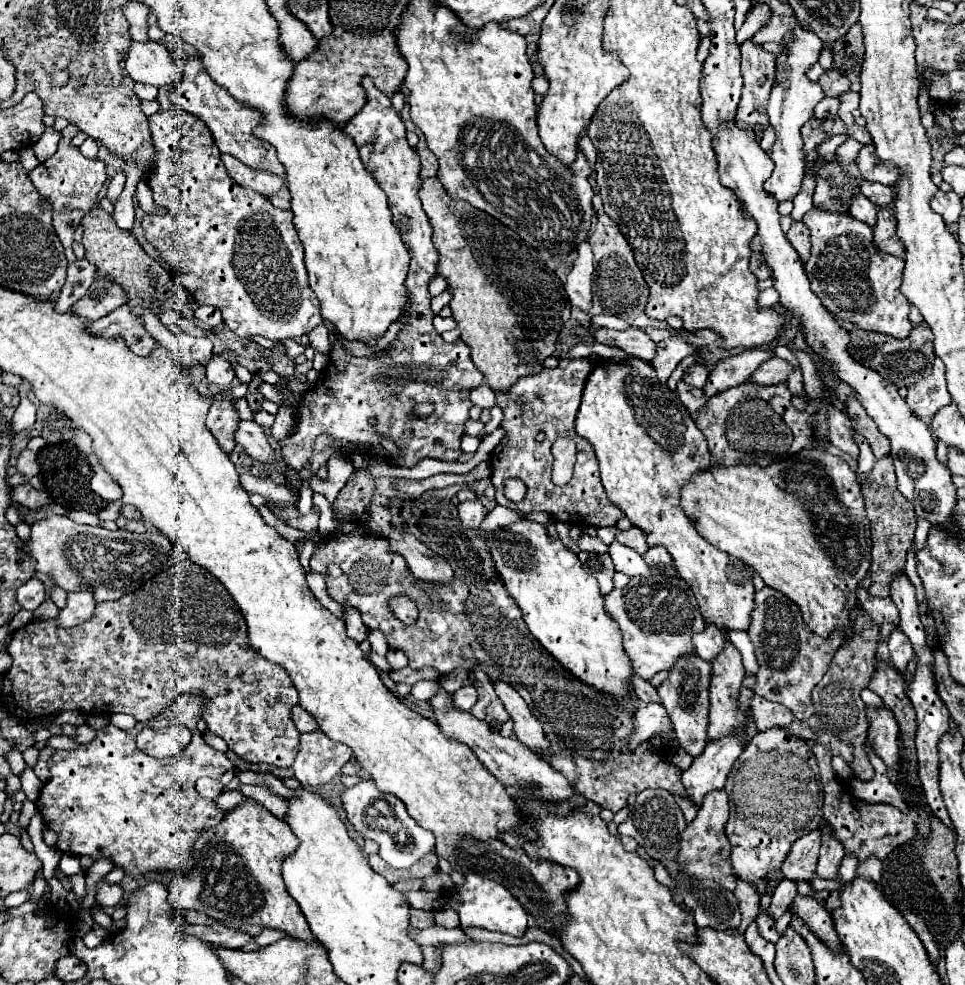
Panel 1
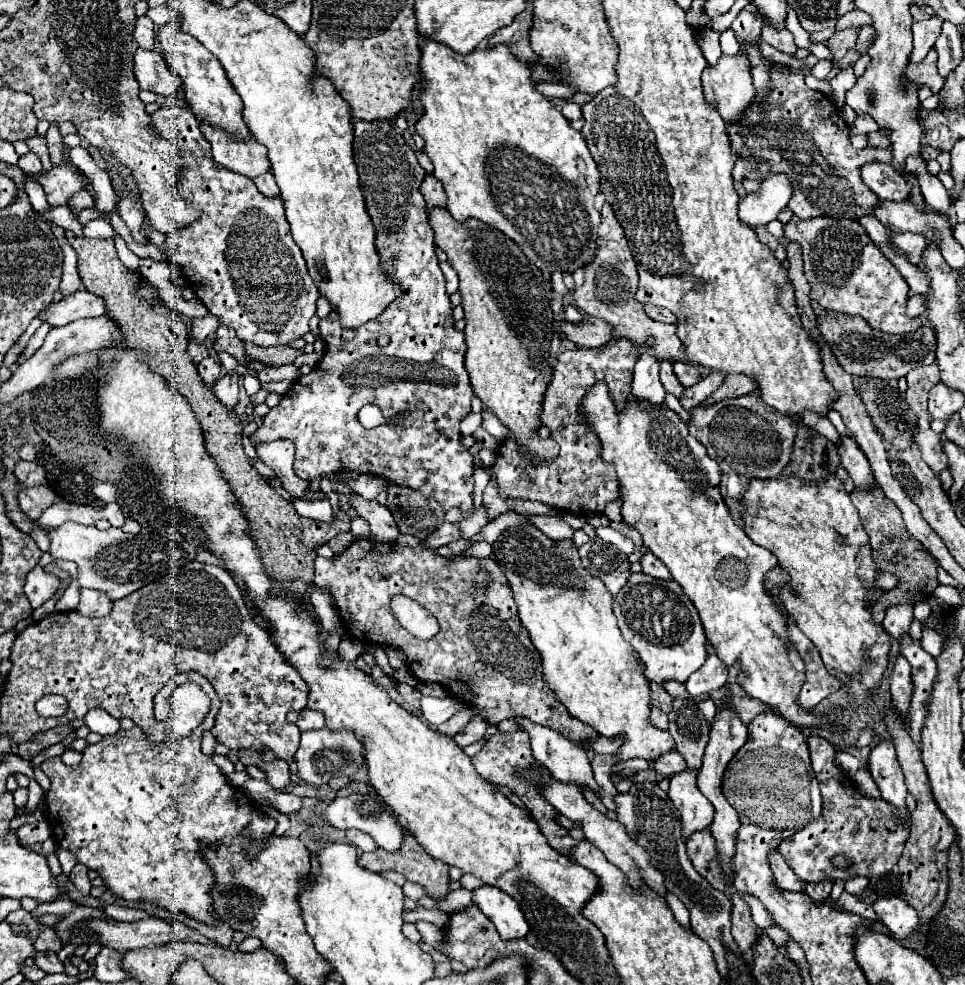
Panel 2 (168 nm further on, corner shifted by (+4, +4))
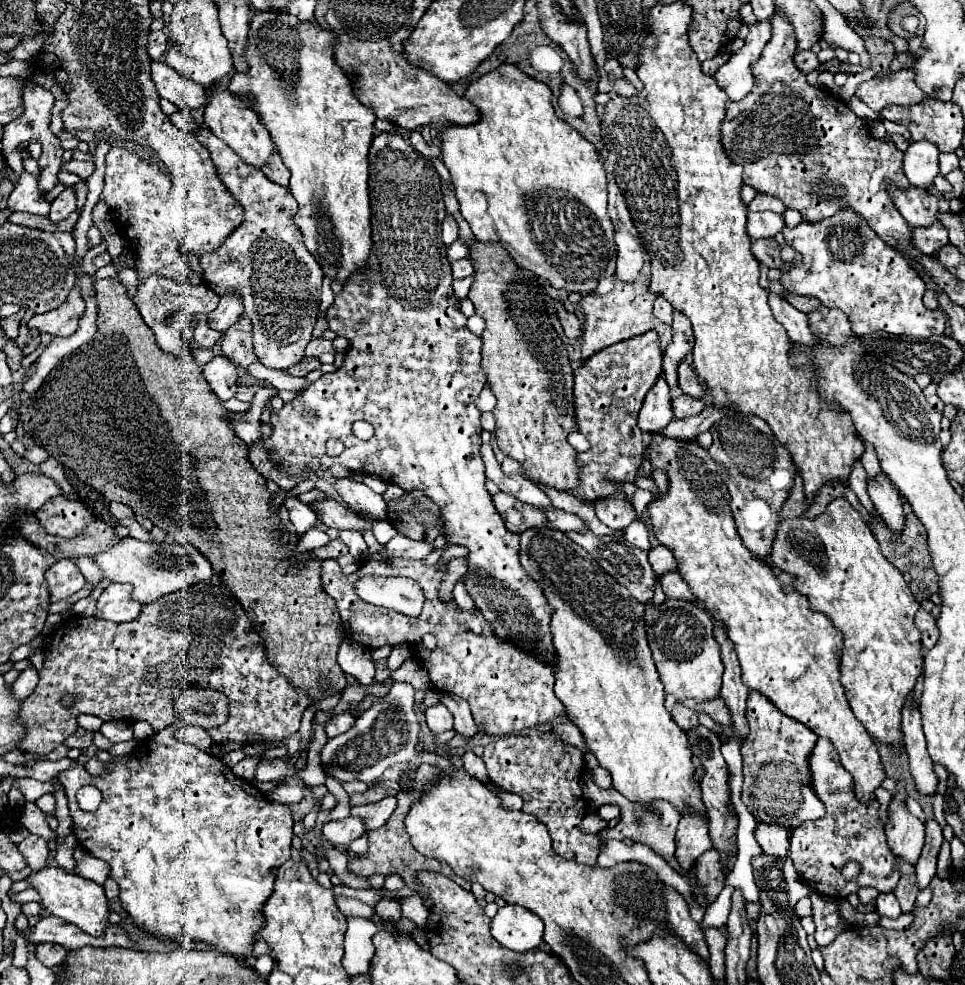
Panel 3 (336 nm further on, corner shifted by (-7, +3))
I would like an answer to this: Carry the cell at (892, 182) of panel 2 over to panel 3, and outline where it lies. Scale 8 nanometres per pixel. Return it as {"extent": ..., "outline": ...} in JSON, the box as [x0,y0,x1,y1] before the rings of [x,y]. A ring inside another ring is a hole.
{"extent":[890,186,938,228],"outline":[[[916,186],[910,190],[890,190],[890,194],[894,194],[894,204],[908,226],[926,228],[938,220],[938,198],[934,194]]]}

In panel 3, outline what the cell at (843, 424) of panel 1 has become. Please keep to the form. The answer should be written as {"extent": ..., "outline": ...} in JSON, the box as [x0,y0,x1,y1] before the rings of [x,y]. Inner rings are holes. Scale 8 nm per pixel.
{"extent":[868,474,904,532],"outline":[[[880,474],[874,480],[868,480],[868,494],[874,502],[874,508],[878,510],[880,518],[886,522],[886,526],[892,532],[902,532],[904,530],[904,508],[898,490],[886,482],[886,474]]]}

